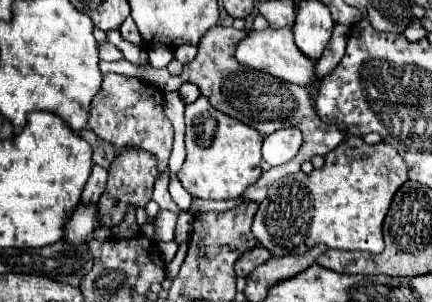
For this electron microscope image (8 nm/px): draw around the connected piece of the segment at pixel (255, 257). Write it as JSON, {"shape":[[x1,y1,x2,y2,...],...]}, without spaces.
{"shape":[[255,247,255,249,247,251,247,253,235,263,235,271,237,271,239,277,249,277,249,273,251,273,257,265,261,265,261,263,265,263,265,261,269,261,269,259,271,259,271,253,269,253,265,247]]}

